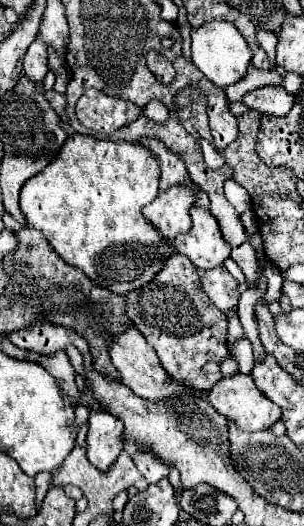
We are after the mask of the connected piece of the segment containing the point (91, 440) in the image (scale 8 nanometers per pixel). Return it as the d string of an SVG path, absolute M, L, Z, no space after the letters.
M90 410L88 436L86 436L86 458L98 468L108 470L124 448L122 422L108 412Z

